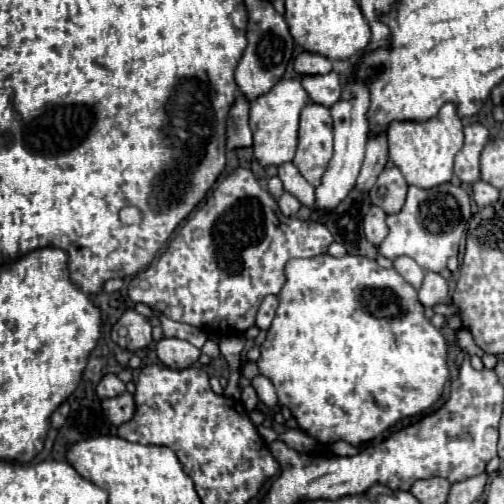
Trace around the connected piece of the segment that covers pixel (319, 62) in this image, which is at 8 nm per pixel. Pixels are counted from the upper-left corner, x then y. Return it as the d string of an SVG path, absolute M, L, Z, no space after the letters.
M301 52L295 58L295 72L305 76L305 74L329 74L331 72L331 62L321 56L321 54L311 54L311 52Z

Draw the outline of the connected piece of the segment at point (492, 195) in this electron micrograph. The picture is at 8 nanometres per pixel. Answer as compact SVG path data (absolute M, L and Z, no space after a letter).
M481 180L473 184L473 200L479 208L495 204L497 198L499 198L499 190L495 186L489 186L487 182L481 182Z

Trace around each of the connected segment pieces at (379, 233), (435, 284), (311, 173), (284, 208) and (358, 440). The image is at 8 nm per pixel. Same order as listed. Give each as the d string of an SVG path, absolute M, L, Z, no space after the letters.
M371 206L365 216L365 236L375 246L379 246L385 240L385 236L389 234L389 228L385 224L385 216L387 214L379 206Z
M427 272L423 286L419 288L419 302L425 308L433 308L437 304L445 304L449 296L449 286L447 280L441 274L435 272Z
M309 102L301 110L299 144L293 164L309 184L317 186L331 156L333 156L333 120L329 108Z
M285 192L281 198L279 198L279 208L285 216L295 216L297 210L301 208L301 202L297 202L297 198L289 192Z
M321 254L321 256L315 256L315 258L289 260L287 266L285 266L285 278L287 278L287 282L281 288L281 292L277 294L279 308L277 308L277 314L275 314L275 320L273 320L271 328L267 330L267 338L261 344L261 356L257 360L257 366L259 366L259 374L269 378L275 384L279 404L287 406L293 412L293 416L297 418L297 424L299 424L301 430L305 430L307 434L319 438L325 444L345 440L353 446L359 446L359 444L369 442L375 436L383 434L389 430L389 427L395 426L401 418L422 414L441 396L441 390L443 390L443 386L449 378L447 360L445 360L447 358L447 340L423 316L423 306L417 302L417 290L413 286L409 286L395 270L385 270L379 264L375 264L375 260L361 258L361 256L349 256L347 254L343 258L333 258L329 254Z

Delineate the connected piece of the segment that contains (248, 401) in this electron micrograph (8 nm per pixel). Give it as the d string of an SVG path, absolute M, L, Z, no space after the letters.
M245 386L245 388L243 388L241 400L243 400L243 404L245 404L245 408L247 408L249 412L253 412L253 410L257 408L257 404L259 404L259 398L257 398L257 392L253 390L253 386Z

